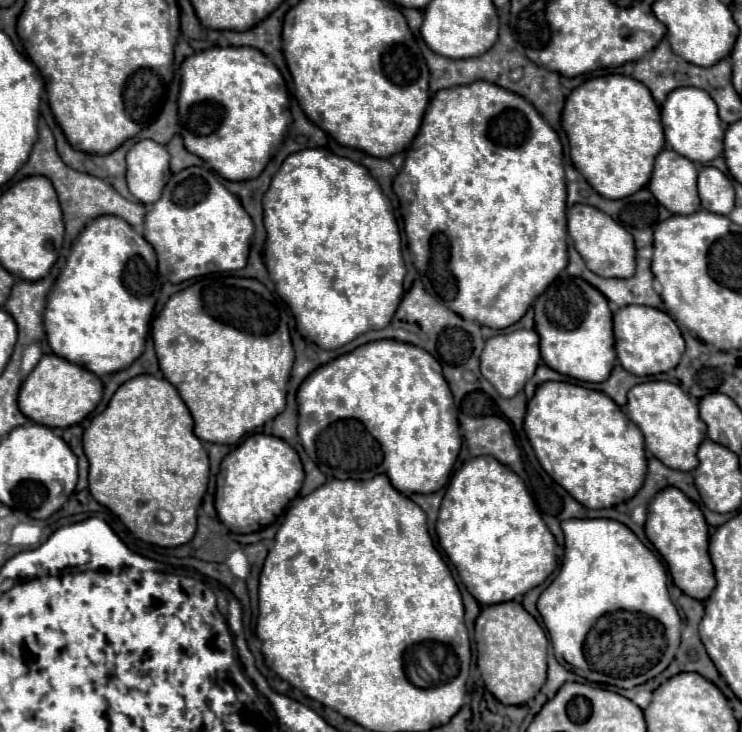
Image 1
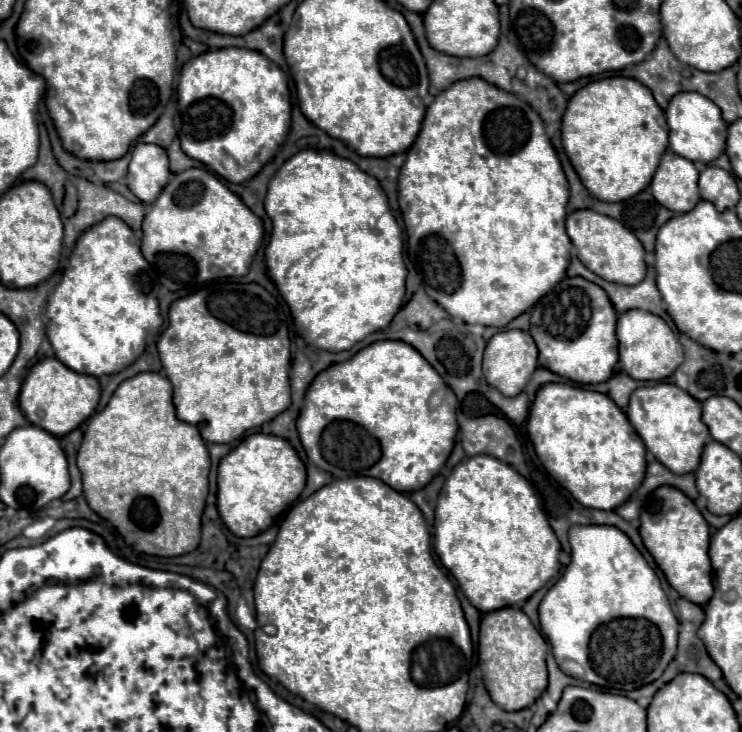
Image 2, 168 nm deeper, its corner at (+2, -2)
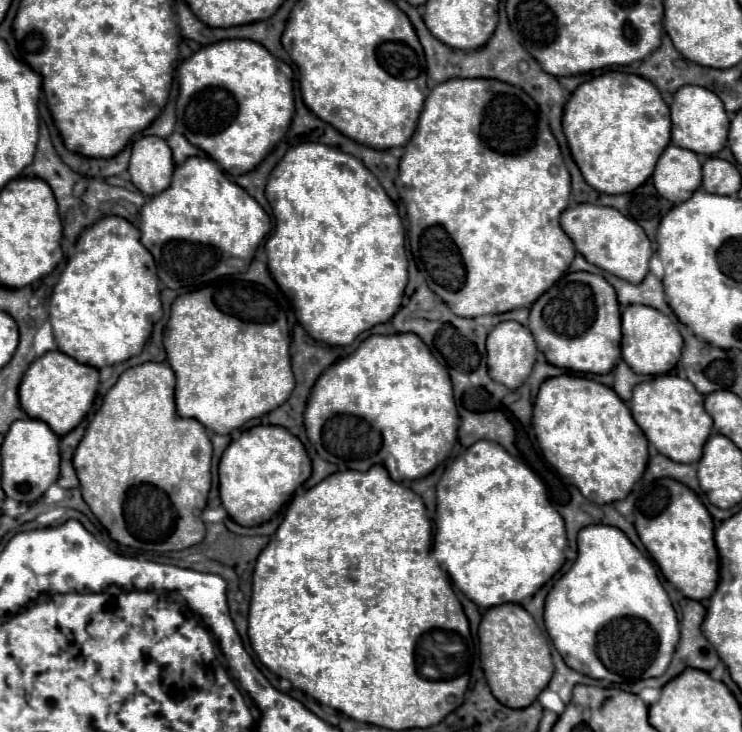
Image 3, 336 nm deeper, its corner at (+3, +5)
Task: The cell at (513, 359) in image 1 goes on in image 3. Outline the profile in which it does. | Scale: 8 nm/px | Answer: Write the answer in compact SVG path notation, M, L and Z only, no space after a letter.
M503 321L487 337L487 367L489 367L489 377L503 383L509 389L517 389L525 383L529 377L533 363L537 355L537 345L531 337L531 331L517 323L517 321Z

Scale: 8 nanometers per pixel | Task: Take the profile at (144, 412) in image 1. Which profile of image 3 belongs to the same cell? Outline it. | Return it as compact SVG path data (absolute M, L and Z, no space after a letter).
M143 363L143 365L127 369L125 373L121 373L119 381L105 395L101 409L91 419L91 423L89 423L89 427L85 431L85 437L81 439L81 443L79 443L79 447L77 447L75 455L73 455L73 469L75 469L75 473L77 473L79 481L81 481L83 499L91 507L93 515L109 531L111 539L115 539L121 545L143 549L143 551L161 551L161 553L181 551L181 549L187 549L191 545L197 545L205 537L205 525L201 521L201 513L203 513L203 509L207 505L207 493L211 489L211 457L213 457L213 447L211 447L211 441L207 437L207 429L197 419L185 419L185 417L177 415L173 391L175 391L175 373L165 363Z

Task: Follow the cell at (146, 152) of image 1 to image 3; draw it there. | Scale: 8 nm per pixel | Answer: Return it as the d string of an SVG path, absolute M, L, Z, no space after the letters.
M141 137L133 143L129 175L131 183L145 195L157 195L171 183L175 163L171 149L161 137Z

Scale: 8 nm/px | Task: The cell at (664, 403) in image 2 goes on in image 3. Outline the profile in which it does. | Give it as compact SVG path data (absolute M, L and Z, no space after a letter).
M661 375L639 383L633 389L629 407L637 425L643 429L645 437L657 447L659 453L679 463L697 463L703 455L703 445L713 429L713 419L705 411L703 399L705 397L691 385L691 381L677 375Z

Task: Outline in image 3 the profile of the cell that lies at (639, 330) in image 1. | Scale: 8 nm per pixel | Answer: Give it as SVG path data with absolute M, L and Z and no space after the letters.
M629 305L627 309L623 309L621 319L623 319L623 341L621 341L623 360L627 365L631 365L631 369L635 369L635 373L665 375L671 369L675 369L681 357L683 337L667 315L647 305Z

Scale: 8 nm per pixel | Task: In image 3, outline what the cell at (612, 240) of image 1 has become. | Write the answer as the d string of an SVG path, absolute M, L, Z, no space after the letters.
M581 203L561 215L561 227L573 239L575 249L599 269L615 277L623 277L625 281L631 281L635 285L649 273L649 259L653 255L651 241L635 221L621 215L617 209Z

